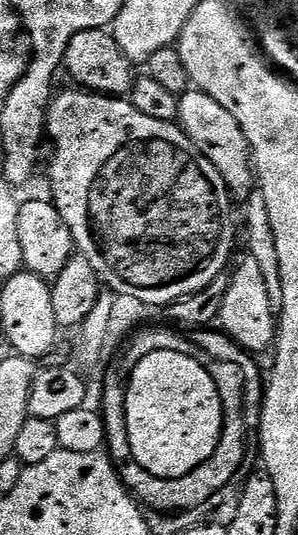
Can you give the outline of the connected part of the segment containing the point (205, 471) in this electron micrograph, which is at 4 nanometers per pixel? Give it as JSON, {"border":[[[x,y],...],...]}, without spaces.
{"border":[[[128,426],[123,427],[123,448],[113,448],[107,452],[108,457],[114,462],[124,487],[131,492],[138,503],[150,511],[168,514],[180,514],[183,510],[191,510],[209,501],[219,493],[242,469],[239,456],[210,456],[207,462],[189,474],[177,479],[161,479],[152,476],[135,460],[132,460],[132,448],[129,446]]]}

